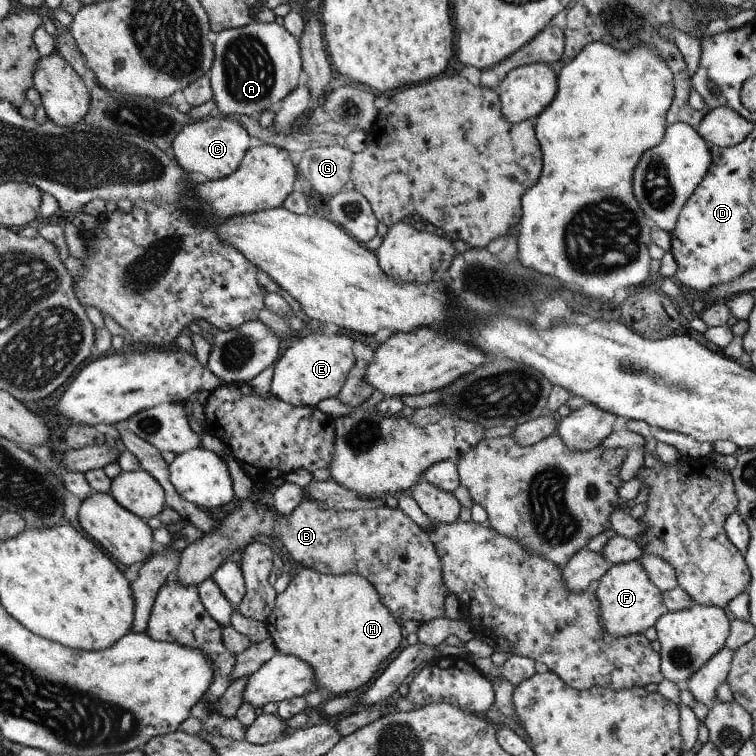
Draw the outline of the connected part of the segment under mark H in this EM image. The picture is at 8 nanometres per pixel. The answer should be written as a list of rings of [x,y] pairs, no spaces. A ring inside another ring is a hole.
[[[310,567],[297,570],[287,588],[276,594],[275,605],[265,623],[278,652],[308,662],[314,670],[314,680],[319,689],[331,696],[348,694],[366,686],[400,646],[405,635],[400,622],[380,602],[376,588],[366,578],[354,573],[325,575]]]

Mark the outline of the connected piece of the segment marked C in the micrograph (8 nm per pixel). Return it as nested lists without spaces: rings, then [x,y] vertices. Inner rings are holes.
[[[202,118],[200,122],[188,124],[180,130],[178,136],[174,137],[170,155],[182,166],[182,170],[203,174],[208,180],[220,180],[240,166],[244,154],[250,148],[250,137],[244,126],[234,119]]]

